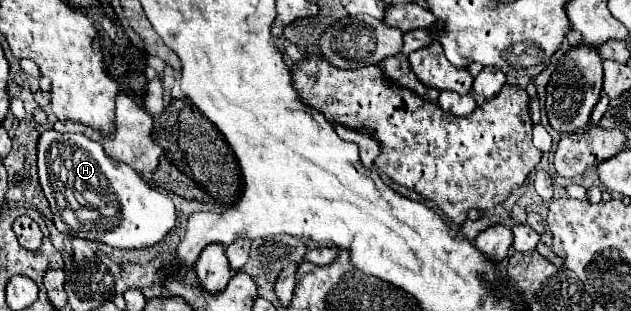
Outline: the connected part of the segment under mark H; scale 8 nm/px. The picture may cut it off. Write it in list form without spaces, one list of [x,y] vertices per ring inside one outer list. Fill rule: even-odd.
[[[45,130],[39,138],[37,166],[39,166],[41,188],[47,196],[51,212],[53,212],[53,222],[55,222],[57,230],[61,230],[69,236],[95,240],[95,242],[107,244],[111,248],[121,248],[121,250],[135,250],[135,248],[139,250],[139,248],[149,248],[149,246],[161,242],[177,222],[175,204],[169,196],[151,188],[127,164],[109,158],[105,154],[103,146],[99,146],[99,142],[93,142],[83,134],[71,134],[71,132],[61,134],[55,130]],[[79,196],[85,198],[85,202],[83,202],[85,206],[79,204]]]

